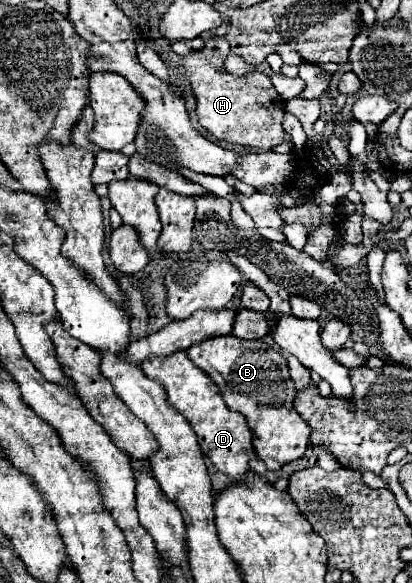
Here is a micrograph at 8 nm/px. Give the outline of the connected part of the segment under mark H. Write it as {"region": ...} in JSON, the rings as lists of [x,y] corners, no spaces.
{"region":[[[195,52],[191,56],[185,56],[181,64],[185,68],[185,76],[197,100],[195,106],[197,120],[211,136],[215,136],[215,140],[261,148],[261,150],[269,150],[271,146],[283,142],[285,130],[281,122],[285,106],[283,98],[275,92],[267,76],[259,74],[259,76],[241,78],[233,74],[221,74],[217,68],[223,66],[223,60],[205,52]]]}

